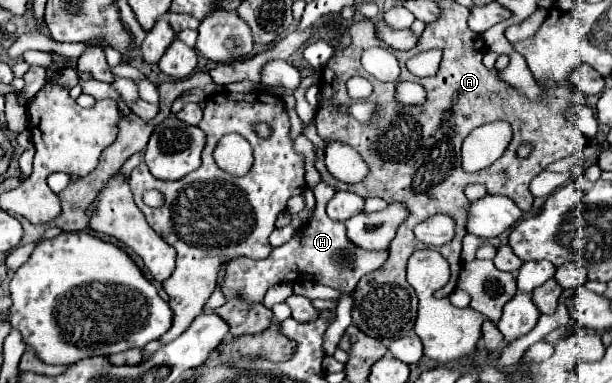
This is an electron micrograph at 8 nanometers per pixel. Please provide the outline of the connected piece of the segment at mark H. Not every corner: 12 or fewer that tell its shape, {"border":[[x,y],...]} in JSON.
{"border":[[313,190],[314,217],[270,257],[228,263],[226,299],[260,303],[278,283],[352,293],[388,251],[354,247],[328,219],[335,190]]}

